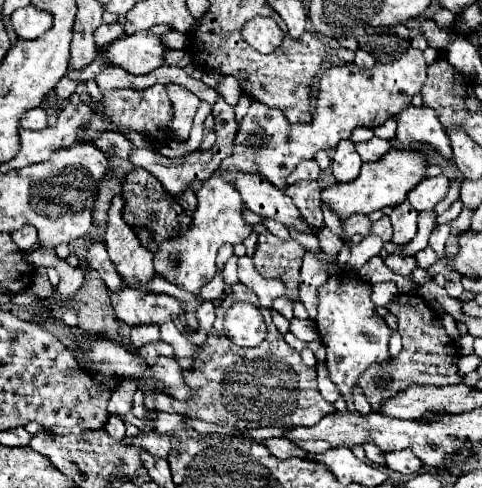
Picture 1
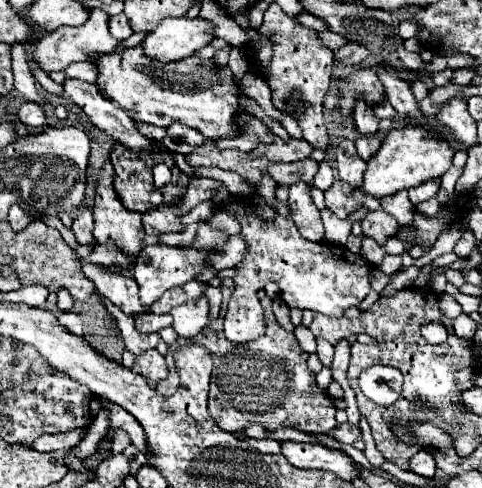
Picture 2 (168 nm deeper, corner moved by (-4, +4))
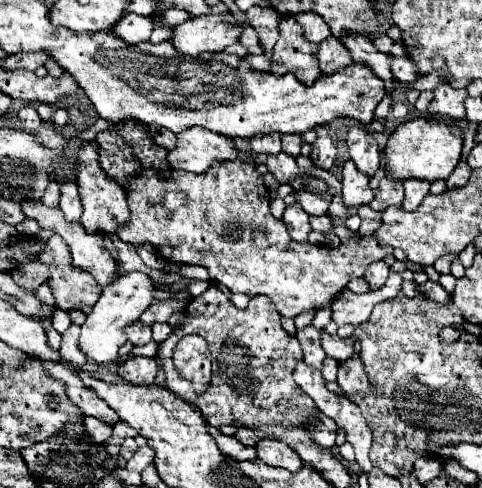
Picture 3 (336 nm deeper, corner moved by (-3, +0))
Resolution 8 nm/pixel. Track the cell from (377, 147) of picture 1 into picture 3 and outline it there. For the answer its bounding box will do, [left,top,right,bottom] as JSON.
[347,126,381,176]

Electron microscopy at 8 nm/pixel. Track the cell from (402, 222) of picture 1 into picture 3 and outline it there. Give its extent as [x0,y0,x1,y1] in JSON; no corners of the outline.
[369,158,403,212]

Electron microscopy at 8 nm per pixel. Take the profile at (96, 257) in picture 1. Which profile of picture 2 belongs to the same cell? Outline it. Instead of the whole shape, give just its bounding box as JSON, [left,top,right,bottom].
[72,210,96,246]

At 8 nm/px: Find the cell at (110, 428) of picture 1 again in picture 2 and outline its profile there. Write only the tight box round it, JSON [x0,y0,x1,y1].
[112,430,130,454]

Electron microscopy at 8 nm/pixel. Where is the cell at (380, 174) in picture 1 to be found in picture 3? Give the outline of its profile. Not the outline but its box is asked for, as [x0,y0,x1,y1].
[383,118,463,182]

